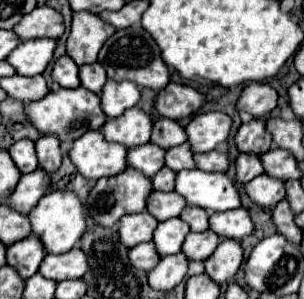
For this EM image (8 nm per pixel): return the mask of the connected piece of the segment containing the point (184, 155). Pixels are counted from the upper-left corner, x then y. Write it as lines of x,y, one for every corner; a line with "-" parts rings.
185,142
181,146
175,146
175,148
169,148
167,154
165,154
165,164
175,170
175,172
181,172
183,168
197,168
195,160
193,160
193,150
191,150
191,144

